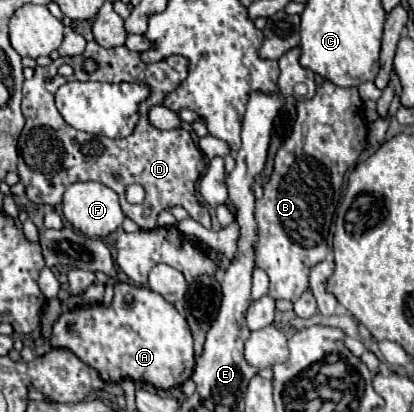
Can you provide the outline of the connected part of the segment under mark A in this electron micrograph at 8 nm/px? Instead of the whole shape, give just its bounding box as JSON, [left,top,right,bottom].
[51,280,195,390]

